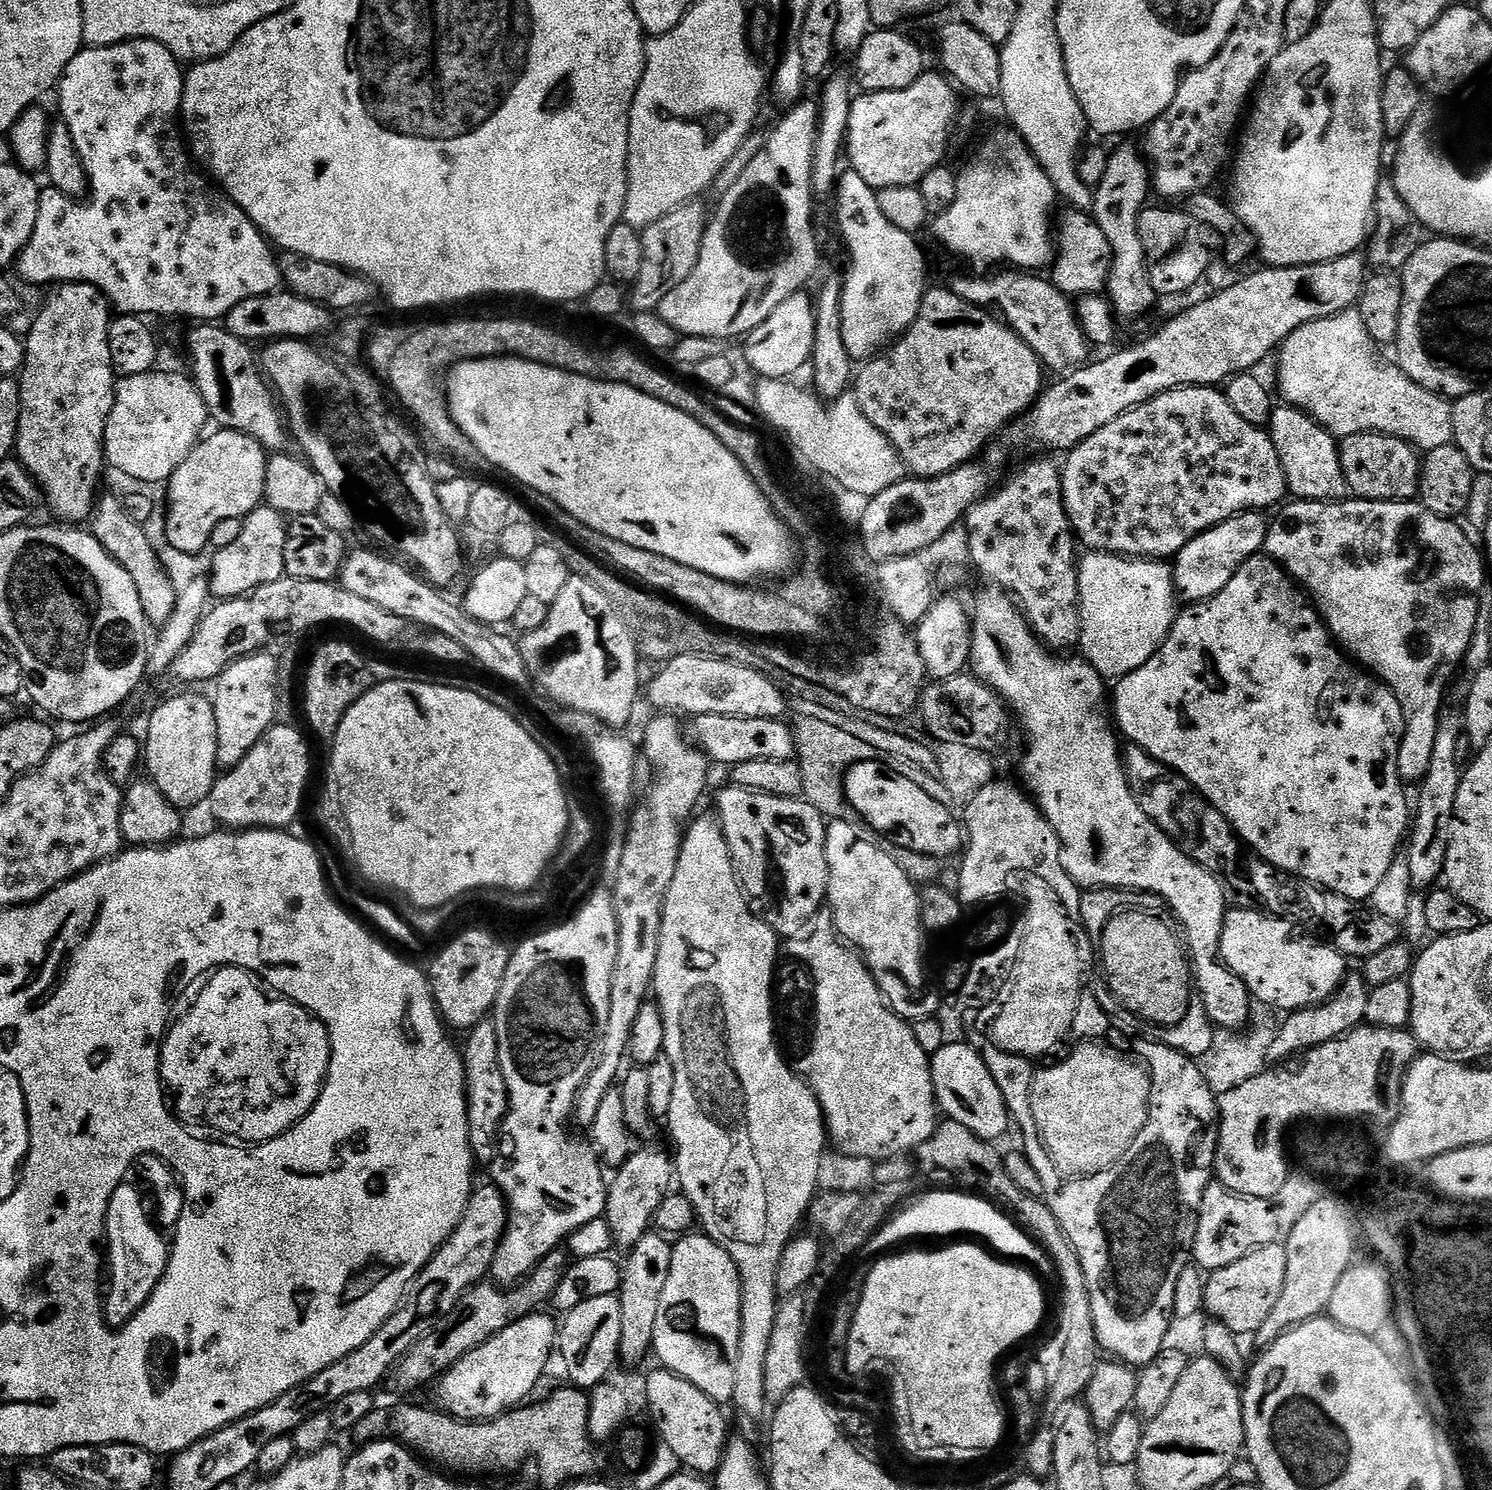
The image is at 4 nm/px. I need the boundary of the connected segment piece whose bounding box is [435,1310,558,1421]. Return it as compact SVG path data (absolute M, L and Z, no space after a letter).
M537 1310L530 1316L515 1320L510 1326L506 1326L506 1330L494 1334L494 1338L490 1338L485 1344L467 1352L449 1372L439 1377L435 1385L436 1396L440 1399L439 1407L458 1420L474 1421L493 1420L503 1412L511 1412L512 1409L521 1407L529 1399L527 1396L535 1390L536 1383L543 1378L552 1356L554 1360L554 1349L558 1344L557 1321L552 1321L550 1317L543 1316L544 1314Z

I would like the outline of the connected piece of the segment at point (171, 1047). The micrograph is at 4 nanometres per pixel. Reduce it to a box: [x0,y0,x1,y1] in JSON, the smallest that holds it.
[160,966,332,1138]

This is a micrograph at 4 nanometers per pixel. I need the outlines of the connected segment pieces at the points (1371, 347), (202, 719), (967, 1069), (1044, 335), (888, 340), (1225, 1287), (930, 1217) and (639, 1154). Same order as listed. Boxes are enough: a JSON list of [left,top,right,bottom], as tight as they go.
[[1276,307,1453,454],[142,690,218,810],[930,1042,1010,1142],[950,270,1090,374],[836,168,929,364],[1204,1242,1288,1337],[887,1192,1033,1256],[603,1148,674,1250]]

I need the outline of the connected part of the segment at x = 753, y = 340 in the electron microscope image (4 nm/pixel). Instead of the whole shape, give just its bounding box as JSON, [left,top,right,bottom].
[744,291,816,380]

